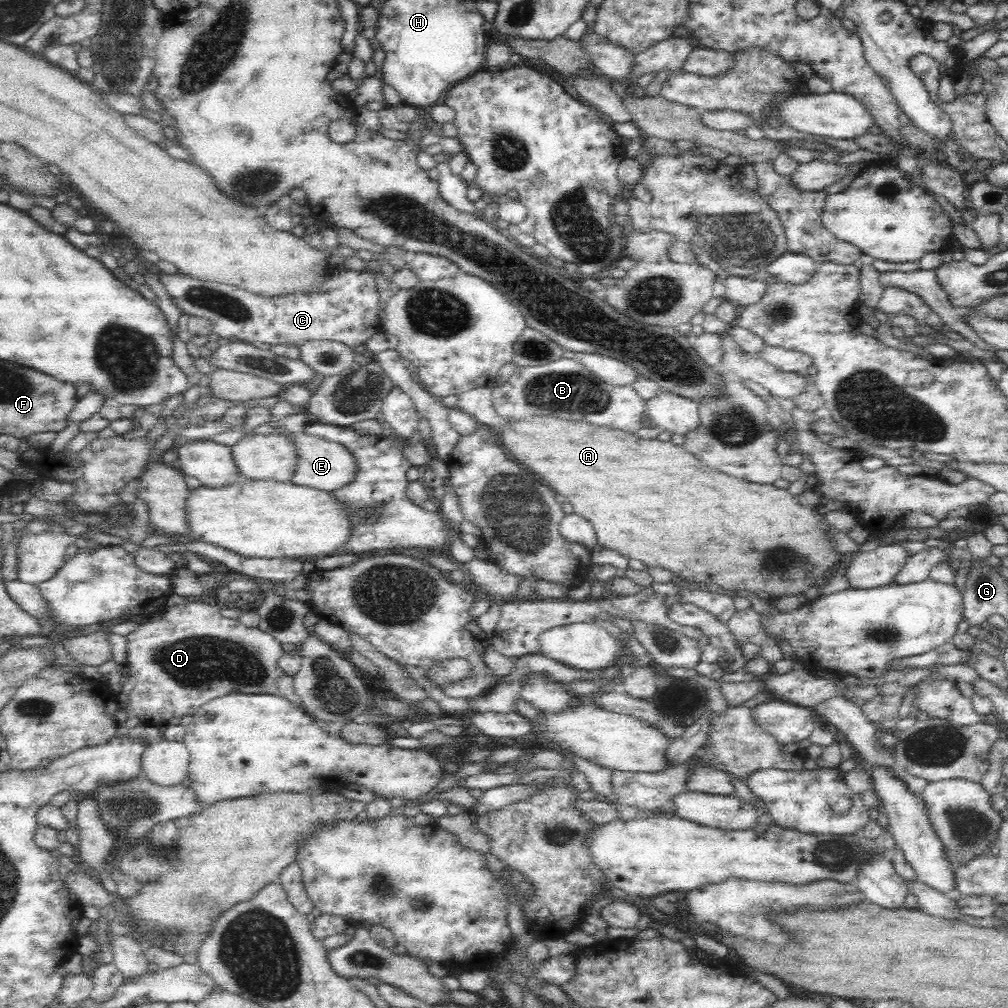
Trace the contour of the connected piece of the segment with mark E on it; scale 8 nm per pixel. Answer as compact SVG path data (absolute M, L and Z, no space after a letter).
M280 414L278 420L268 418L264 424L254 428L254 434L264 435L284 435L286 439L292 441L294 449L296 449L296 468L294 474L290 478L290 482L296 486L307 486L311 489L323 490L330 493L340 486L346 486L348 482L352 482L354 472L356 472L356 461L352 453L339 442L330 442L317 436L310 436L304 432L291 432L282 427L284 415Z

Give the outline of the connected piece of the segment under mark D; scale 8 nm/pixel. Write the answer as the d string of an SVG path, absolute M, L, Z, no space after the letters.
M188 602L165 610L166 614L155 622L144 622L127 636L127 681L122 693L126 694L127 709L140 719L140 725L159 727L170 718L194 716L202 704L227 694L274 694L301 706L294 692L293 676L284 673L278 662L285 654L282 646L270 634L259 628L247 628L238 619L222 618L217 605Z

